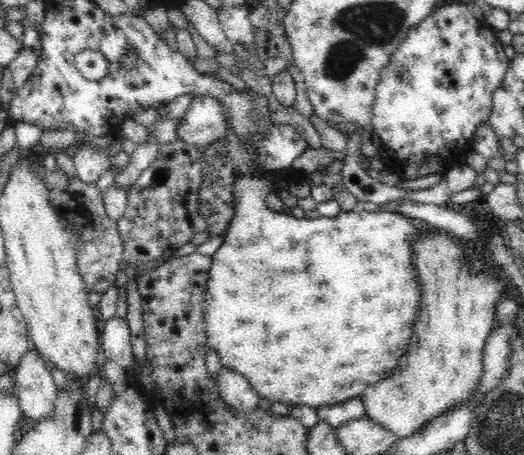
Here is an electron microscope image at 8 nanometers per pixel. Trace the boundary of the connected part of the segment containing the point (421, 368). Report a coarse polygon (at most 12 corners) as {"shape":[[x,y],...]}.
{"shape":[[426,226],[408,354],[360,396],[399,438],[469,401],[500,278]]}

